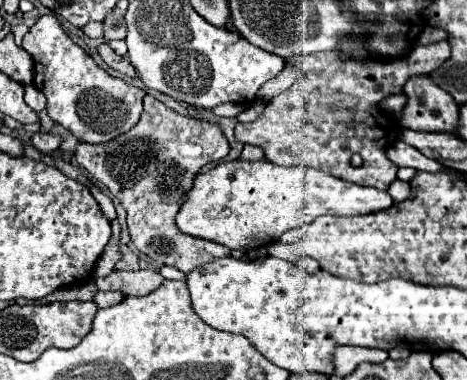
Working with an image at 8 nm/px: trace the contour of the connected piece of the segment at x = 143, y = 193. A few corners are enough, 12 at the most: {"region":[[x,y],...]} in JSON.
{"region":[[151,95],[129,133],[79,143],[79,167],[127,211],[131,241],[189,273],[231,249],[175,223],[217,125]]}

